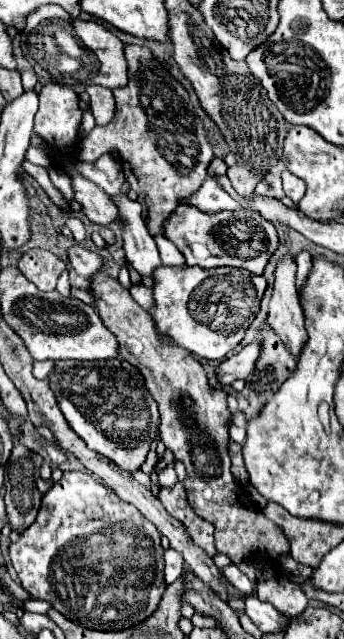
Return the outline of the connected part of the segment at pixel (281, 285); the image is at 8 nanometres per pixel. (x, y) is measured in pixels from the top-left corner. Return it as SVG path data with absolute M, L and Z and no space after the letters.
M284 255L276 263L268 325L280 335L282 341L286 341L290 353L298 357L298 351L306 341L306 329L296 289L296 261L292 255Z

